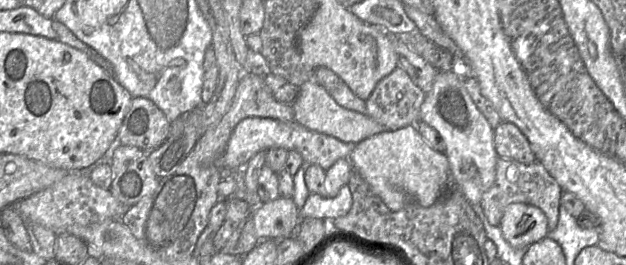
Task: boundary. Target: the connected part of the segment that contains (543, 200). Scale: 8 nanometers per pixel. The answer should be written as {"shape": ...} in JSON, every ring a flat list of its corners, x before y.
{"shape":[[498,156,495,181,483,194,480,206,488,223,492,226,499,226,508,205,512,203,533,205,541,209,546,215,548,231,550,232,558,224,562,193,561,186,539,161,531,164,522,164,516,160]]}

